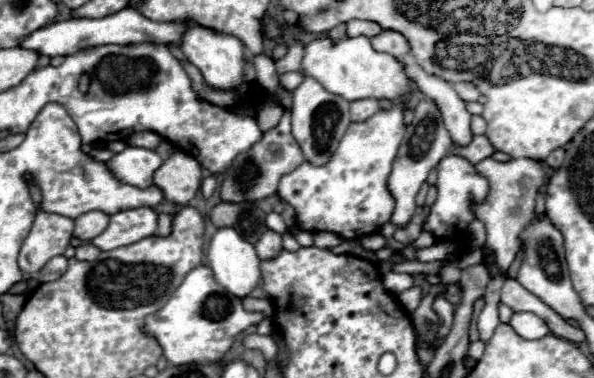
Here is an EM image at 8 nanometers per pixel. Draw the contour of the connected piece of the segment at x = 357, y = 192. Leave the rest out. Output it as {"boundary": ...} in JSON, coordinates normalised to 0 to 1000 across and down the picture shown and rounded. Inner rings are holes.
{"boundary":[[[673,270],[653,291],[636,291],[623,317],[589,328],[569,402],[545,439],[508,429],[498,450],[475,466],[468,513],[498,556],[498,598],[519,614],[562,614],[579,635],[603,635],[636,614],[663,561],[653,466],[680,349],[680,275]]]}

